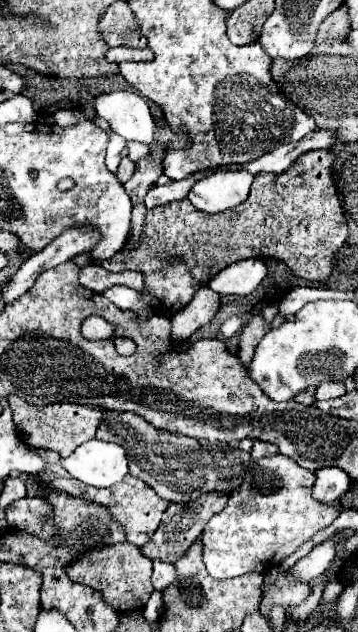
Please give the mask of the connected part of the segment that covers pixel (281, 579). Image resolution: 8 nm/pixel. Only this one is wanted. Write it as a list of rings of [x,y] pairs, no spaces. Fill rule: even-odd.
[[[281,572],[275,580],[273,586],[265,586],[265,594],[263,594],[263,602],[261,602],[261,612],[269,614],[269,608],[273,604],[281,604],[281,606],[297,606],[303,600],[307,600],[307,596],[311,594],[309,586],[301,586],[301,584],[291,584],[289,582],[289,572]]]

